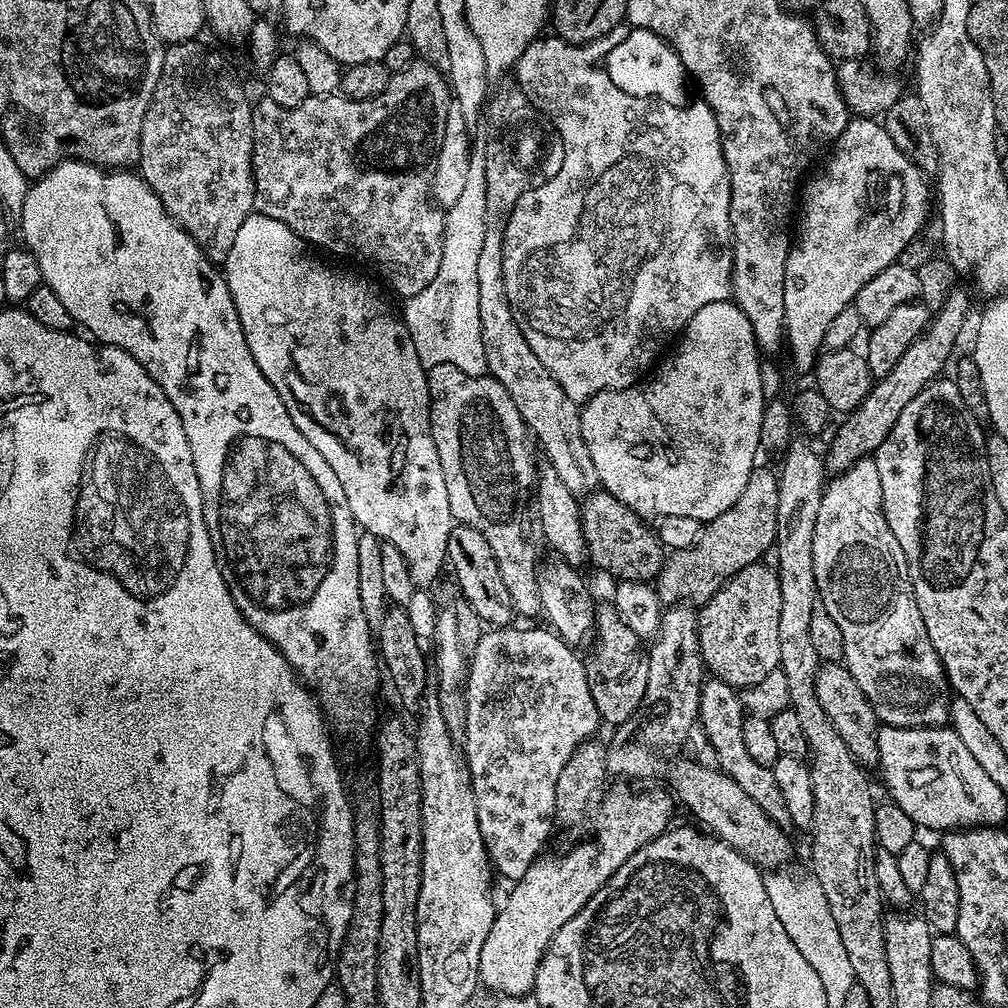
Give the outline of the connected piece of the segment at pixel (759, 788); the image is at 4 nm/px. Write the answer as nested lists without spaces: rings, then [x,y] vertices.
[[[709,677],[702,683],[700,689],[699,702],[699,725],[702,726],[707,740],[710,742],[717,758],[715,763],[727,776],[746,790],[746,794],[762,806],[762,810],[771,816],[772,820],[784,831],[791,831],[794,826],[793,819],[790,818],[790,810],[783,801],[782,792],[778,789],[778,784],[774,780],[771,767],[764,767],[756,764],[751,758],[746,746],[744,746],[743,724],[746,712],[740,702],[739,693],[728,684],[716,677]]]

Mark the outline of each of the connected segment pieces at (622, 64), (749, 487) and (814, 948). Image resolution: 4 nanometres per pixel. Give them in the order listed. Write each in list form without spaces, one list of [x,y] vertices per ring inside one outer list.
[[[647,28],[629,31],[628,38],[614,45],[606,56],[604,69],[614,88],[640,99],[656,99],[666,105],[684,107],[690,96],[686,90],[688,75],[684,64],[667,41],[656,36]]]
[[[763,466],[757,467],[750,474],[750,482],[746,482],[746,487],[742,489],[742,498],[738,498],[738,502],[734,502],[734,506],[730,506],[730,510],[726,510],[726,514],[718,514],[718,518],[707,521],[701,527],[698,538],[690,546],[685,548],[677,548],[665,559],[662,570],[659,576],[656,577],[654,581],[654,589],[657,597],[660,599],[661,605],[671,606],[671,605],[689,605],[689,606],[702,606],[716,593],[716,591],[721,588],[728,579],[734,574],[738,574],[738,570],[746,570],[746,566],[755,564],[757,562],[763,561],[765,559],[764,555],[769,555],[770,549],[776,543],[776,527],[778,526],[778,476],[775,471],[772,472],[768,468],[763,468]]]
[[[768,874],[764,876],[766,894],[770,898],[770,906],[774,906],[774,914],[778,914],[778,922],[782,922],[782,930],[790,934],[790,942],[798,946],[798,954],[814,966],[818,978],[822,982],[822,990],[826,990],[828,999],[837,998],[839,1003],[850,994],[850,986],[856,983],[854,966],[850,966],[850,954],[846,954],[846,946],[842,946],[842,934],[838,934],[838,922],[834,922],[834,914],[830,914],[830,906],[826,902],[826,894],[822,886],[811,875],[780,876],[784,874]]]

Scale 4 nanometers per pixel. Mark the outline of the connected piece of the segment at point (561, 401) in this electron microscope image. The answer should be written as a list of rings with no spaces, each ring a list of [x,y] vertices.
[[[525,337],[520,339],[518,372],[491,372],[490,375],[502,382],[502,386],[506,386],[506,394],[514,398],[514,406],[518,406],[529,431],[542,444],[545,461],[554,466],[555,473],[566,488],[575,496],[585,496],[595,491],[599,487],[599,480],[585,439],[581,437],[579,407],[568,397],[566,390],[558,386],[534,350],[530,350]]]

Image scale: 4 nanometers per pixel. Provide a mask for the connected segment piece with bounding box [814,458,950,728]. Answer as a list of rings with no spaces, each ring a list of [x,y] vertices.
[[[865,458],[854,462],[844,472],[833,475],[827,481],[824,493],[820,495],[818,522],[814,522],[814,578],[822,611],[830,614],[830,618],[834,618],[834,622],[838,622],[838,630],[842,630],[842,642],[844,643],[842,663],[845,668],[850,670],[854,682],[858,682],[858,686],[862,686],[862,694],[866,694],[877,721],[889,728],[934,728],[947,725],[949,723],[950,685],[944,674],[944,664],[938,658],[938,654],[926,634],[926,626],[922,622],[922,614],[918,610],[918,602],[914,598],[914,590],[910,582],[906,554],[902,554],[902,546],[898,546],[898,538],[894,538],[884,517],[882,482],[878,479],[878,466],[875,459]]]

